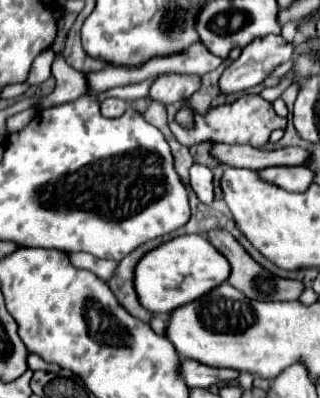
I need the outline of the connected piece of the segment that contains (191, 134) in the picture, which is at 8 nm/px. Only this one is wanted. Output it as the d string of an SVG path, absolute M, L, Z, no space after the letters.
M243 94L239 100L231 104L213 106L205 114L195 114L195 128L179 128L179 124L171 122L171 132L187 148L201 144L201 142L249 144L253 148L263 148L269 142L269 134L285 126L287 126L287 118L277 116L273 106L267 100L263 100L259 94Z

